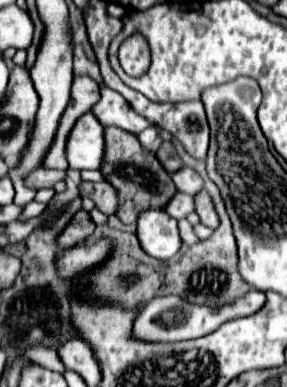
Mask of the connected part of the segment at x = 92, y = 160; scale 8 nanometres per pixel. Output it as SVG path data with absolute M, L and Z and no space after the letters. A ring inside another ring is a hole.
M85 112L71 128L65 144L69 168L97 170L103 162L103 148L103 126L99 124L99 120L95 120L95 116L91 116L91 112Z

